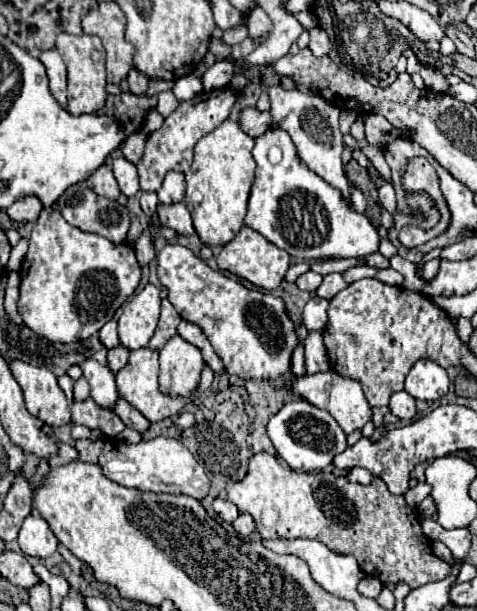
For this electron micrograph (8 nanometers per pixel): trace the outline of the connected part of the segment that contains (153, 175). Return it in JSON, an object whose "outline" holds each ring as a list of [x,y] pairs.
{"outline":[[[222,87],[222,89],[208,91],[208,93],[200,93],[192,101],[182,101],[178,105],[178,109],[168,119],[164,119],[162,127],[158,131],[154,131],[146,141],[144,157],[138,163],[140,189],[142,191],[158,191],[164,181],[164,175],[172,169],[186,173],[190,169],[190,163],[194,157],[194,145],[206,133],[214,131],[230,115],[230,109],[238,99],[240,99],[240,95],[234,89]]]}

